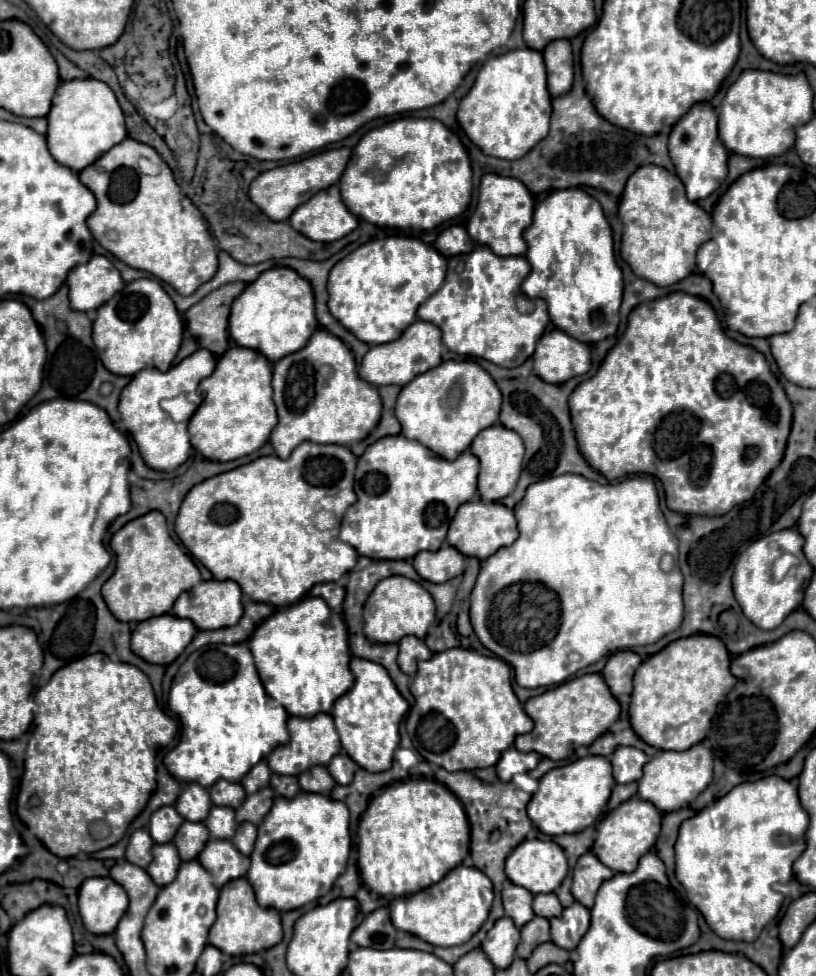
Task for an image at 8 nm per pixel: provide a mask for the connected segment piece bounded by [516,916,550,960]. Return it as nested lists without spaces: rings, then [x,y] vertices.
[[[536,916],[520,930],[520,934],[522,934],[522,942],[516,948],[516,956],[526,960],[536,946],[540,946],[542,942],[550,942],[550,924],[546,918]]]

